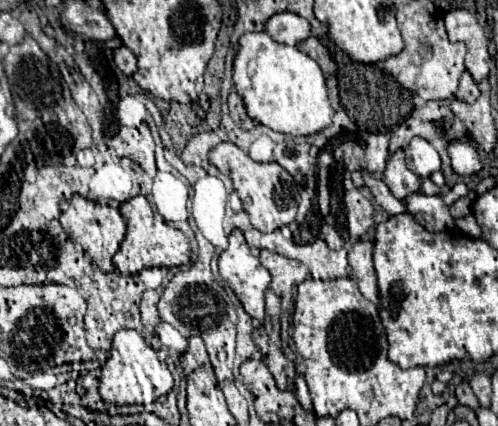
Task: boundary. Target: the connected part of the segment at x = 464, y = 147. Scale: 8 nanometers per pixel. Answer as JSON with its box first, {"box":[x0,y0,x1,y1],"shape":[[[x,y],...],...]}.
{"box":[448,138,482,174],"shape":[[[464,138],[460,142],[450,142],[448,152],[452,158],[452,168],[456,174],[474,174],[482,168],[478,150],[474,148],[472,140]]]}

